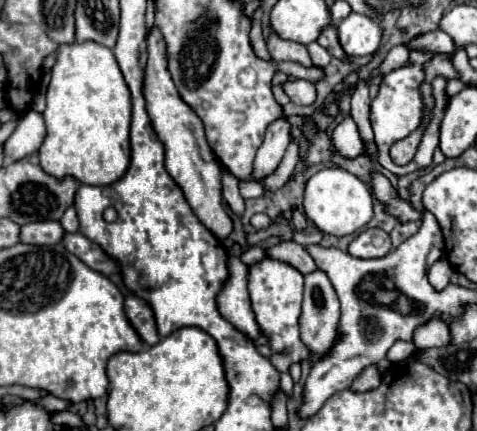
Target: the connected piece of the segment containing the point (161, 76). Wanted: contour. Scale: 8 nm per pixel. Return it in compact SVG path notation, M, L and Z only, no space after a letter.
M157 27L147 37L147 69L145 69L145 101L147 101L147 113L151 117L151 123L157 131L157 137L165 145L165 167L169 175L181 185L187 203L191 205L193 213L199 217L199 221L223 241L231 231L233 223L223 207L221 197L221 163L217 161L213 149L207 143L203 121L197 117L197 113L179 97L175 83L167 69L167 57L165 57L165 45L163 37Z

